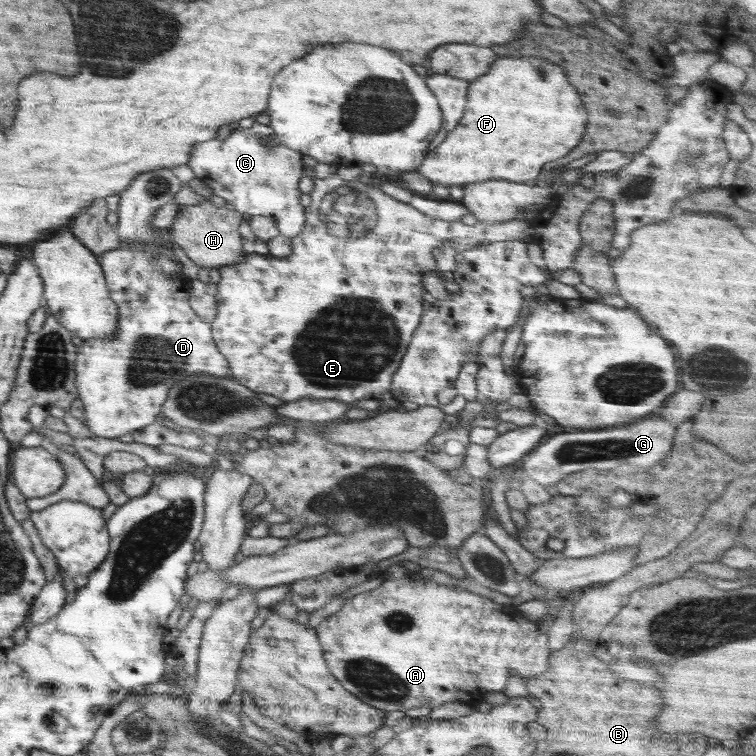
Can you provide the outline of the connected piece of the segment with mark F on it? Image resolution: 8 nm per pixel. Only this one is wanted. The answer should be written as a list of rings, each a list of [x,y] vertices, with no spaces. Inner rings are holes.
[[[499,57],[480,78],[470,81],[462,119],[442,143],[427,154],[416,172],[448,187],[497,179],[518,183],[535,180],[548,166],[565,158],[583,138],[588,116],[580,94],[568,82],[568,76],[558,64],[546,58]]]

